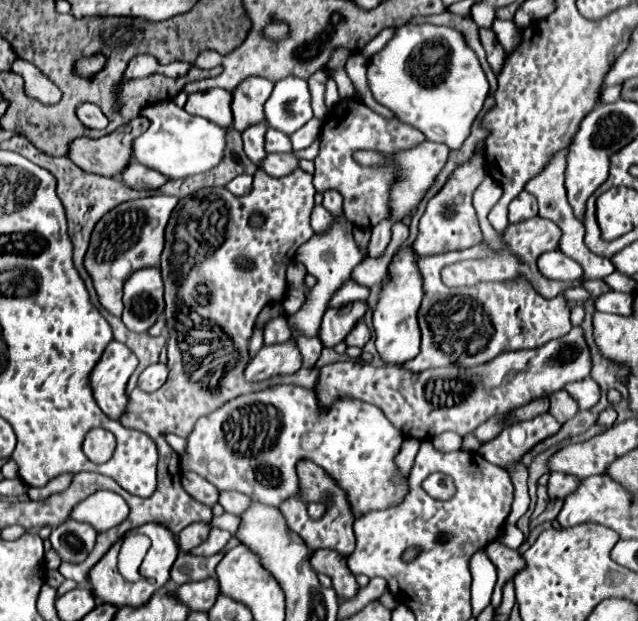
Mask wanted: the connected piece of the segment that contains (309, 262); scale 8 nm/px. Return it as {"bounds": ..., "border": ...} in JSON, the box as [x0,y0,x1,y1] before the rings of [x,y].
{"bounds":[288,217,366,335],"border":[[[338,217],[330,231],[326,231],[326,233],[322,233],[322,235],[314,235],[310,241],[306,241],[306,243],[298,249],[296,261],[304,263],[304,267],[308,269],[308,273],[312,273],[312,275],[318,279],[318,283],[316,283],[316,287],[310,289],[310,295],[306,297],[304,307],[302,307],[298,313],[294,313],[294,315],[288,317],[288,323],[290,323],[292,329],[302,331],[304,335],[318,335],[318,331],[320,331],[320,319],[322,319],[324,311],[328,309],[328,305],[326,305],[328,299],[332,297],[332,293],[334,293],[346,279],[350,279],[352,269],[366,257],[366,255],[360,251],[360,247],[356,245],[356,241],[354,241],[354,237],[352,237],[352,229],[354,229],[354,227],[352,227],[352,223],[346,221],[346,217],[342,217],[342,219]]]}

